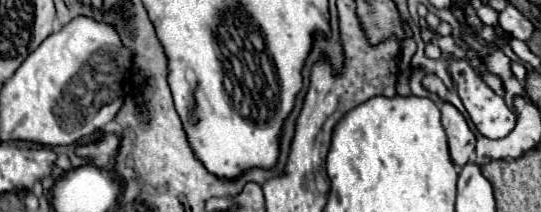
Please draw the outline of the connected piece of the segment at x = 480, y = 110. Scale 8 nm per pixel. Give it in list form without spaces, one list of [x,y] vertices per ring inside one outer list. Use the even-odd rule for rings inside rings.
[[[463,58],[463,60],[451,62],[449,70],[451,70],[451,76],[453,76],[455,84],[457,84],[457,94],[459,94],[461,102],[463,102],[463,106],[467,108],[467,112],[469,112],[469,116],[471,116],[475,128],[477,128],[483,136],[489,136],[489,138],[503,138],[503,136],[507,136],[507,134],[513,130],[513,126],[515,126],[515,114],[513,114],[511,108],[505,104],[505,100],[503,100],[499,94],[495,94],[495,92],[477,76],[477,72],[473,70],[473,66],[471,66],[469,60]]]

